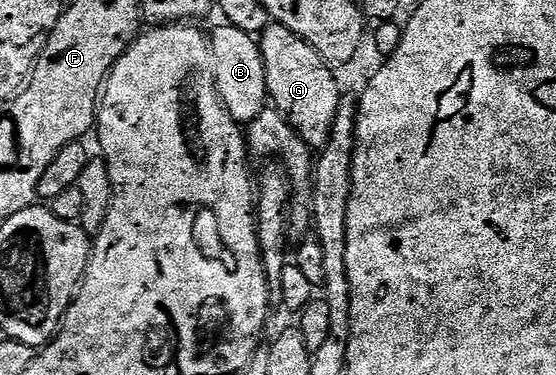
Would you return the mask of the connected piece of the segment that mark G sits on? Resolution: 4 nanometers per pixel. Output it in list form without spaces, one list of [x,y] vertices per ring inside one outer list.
[[[271,22],[257,37],[258,49],[264,58],[264,78],[269,103],[292,126],[298,137],[311,148],[320,150],[332,134],[338,108],[343,102],[344,93],[338,89],[335,69],[326,63],[325,58],[311,44],[304,42],[284,25]]]

